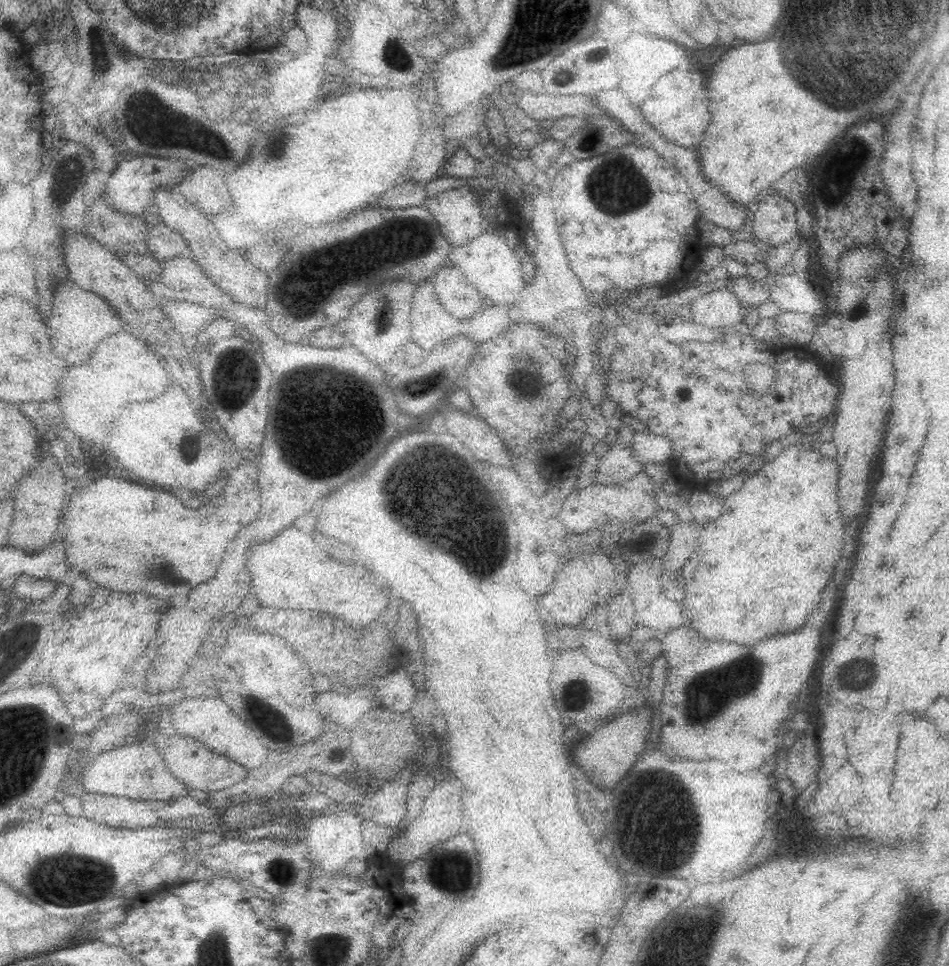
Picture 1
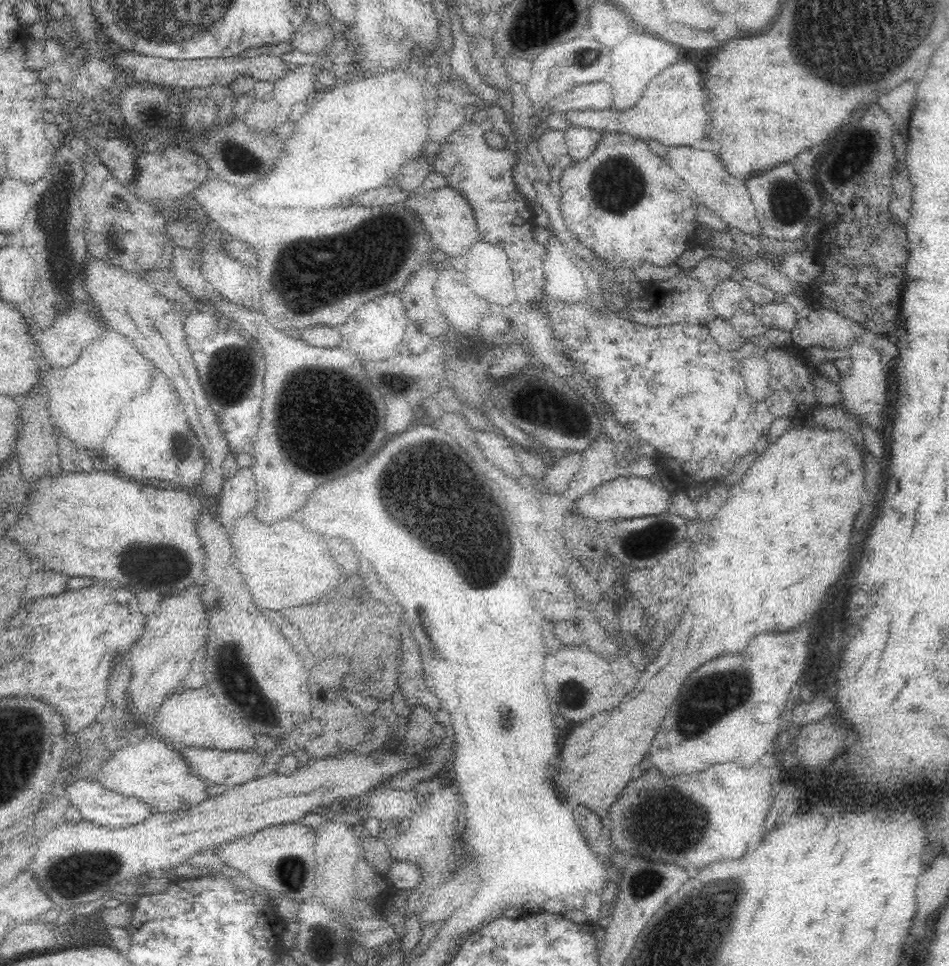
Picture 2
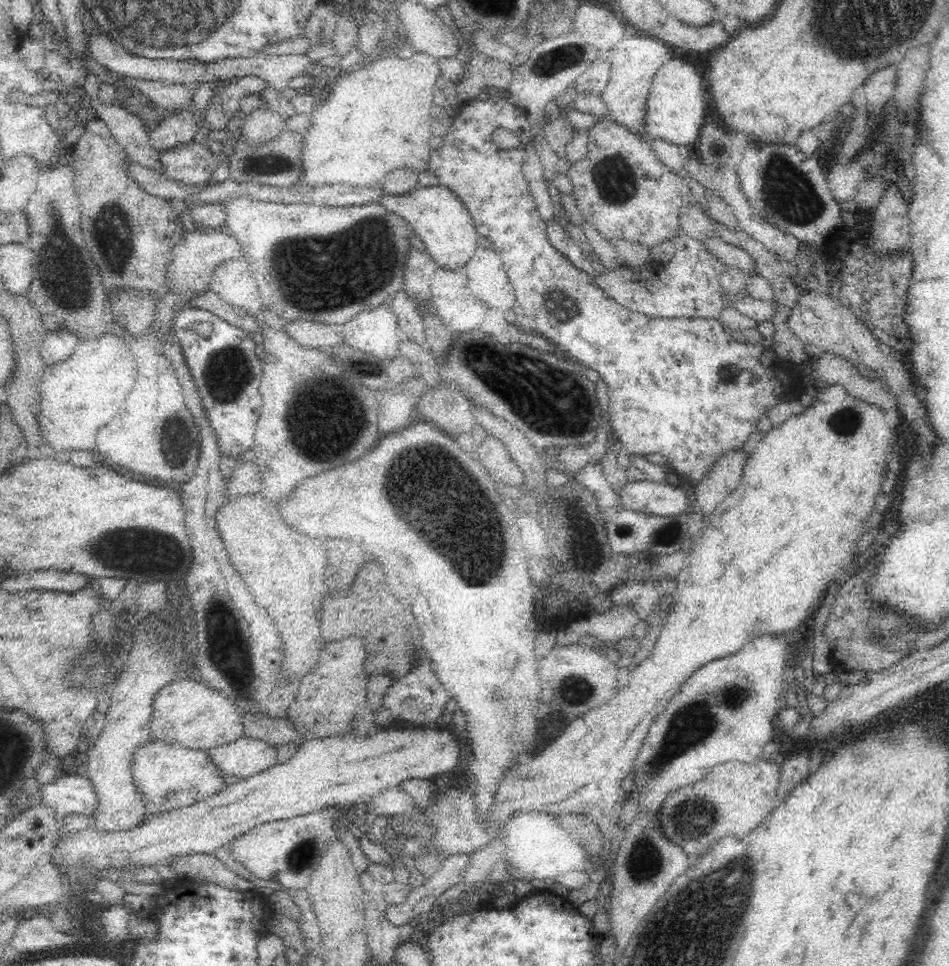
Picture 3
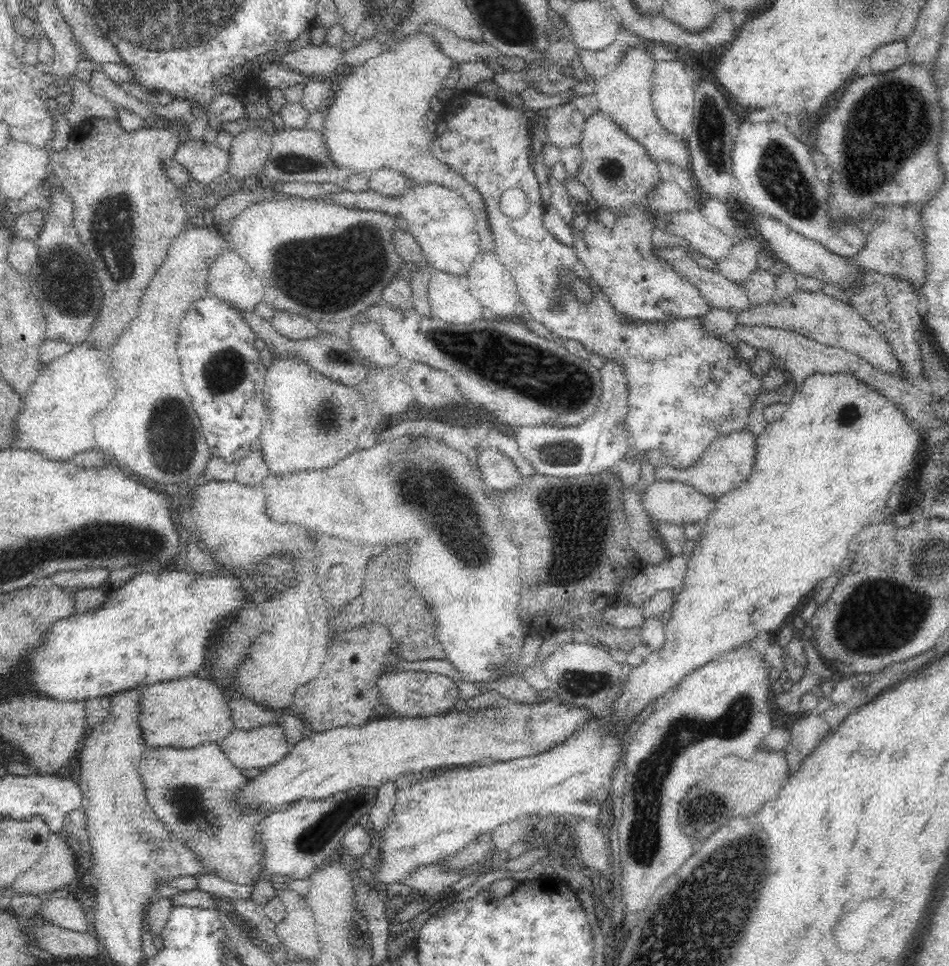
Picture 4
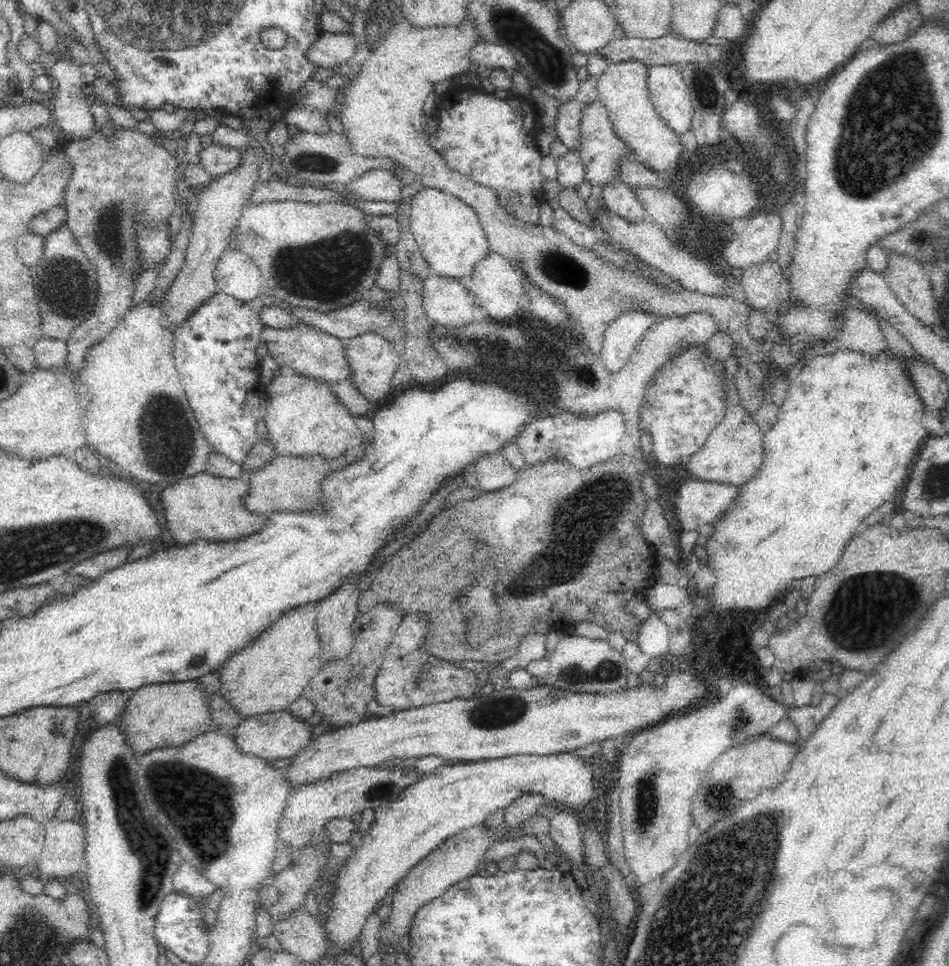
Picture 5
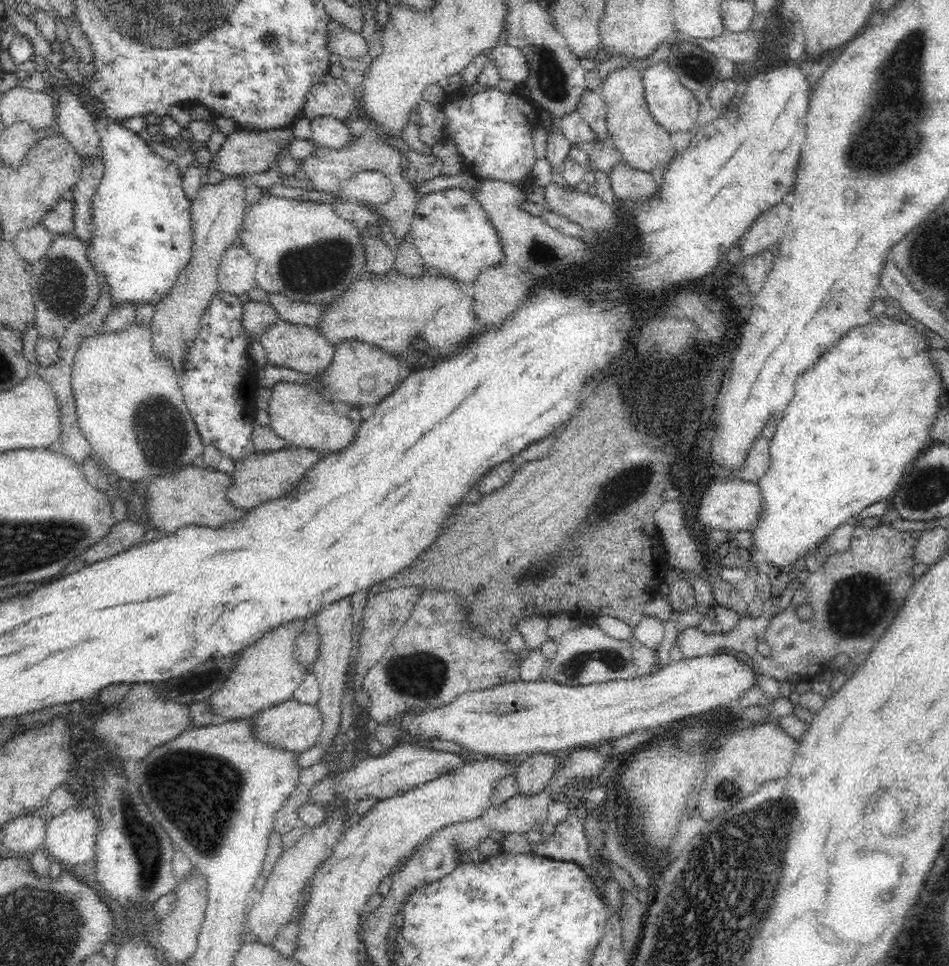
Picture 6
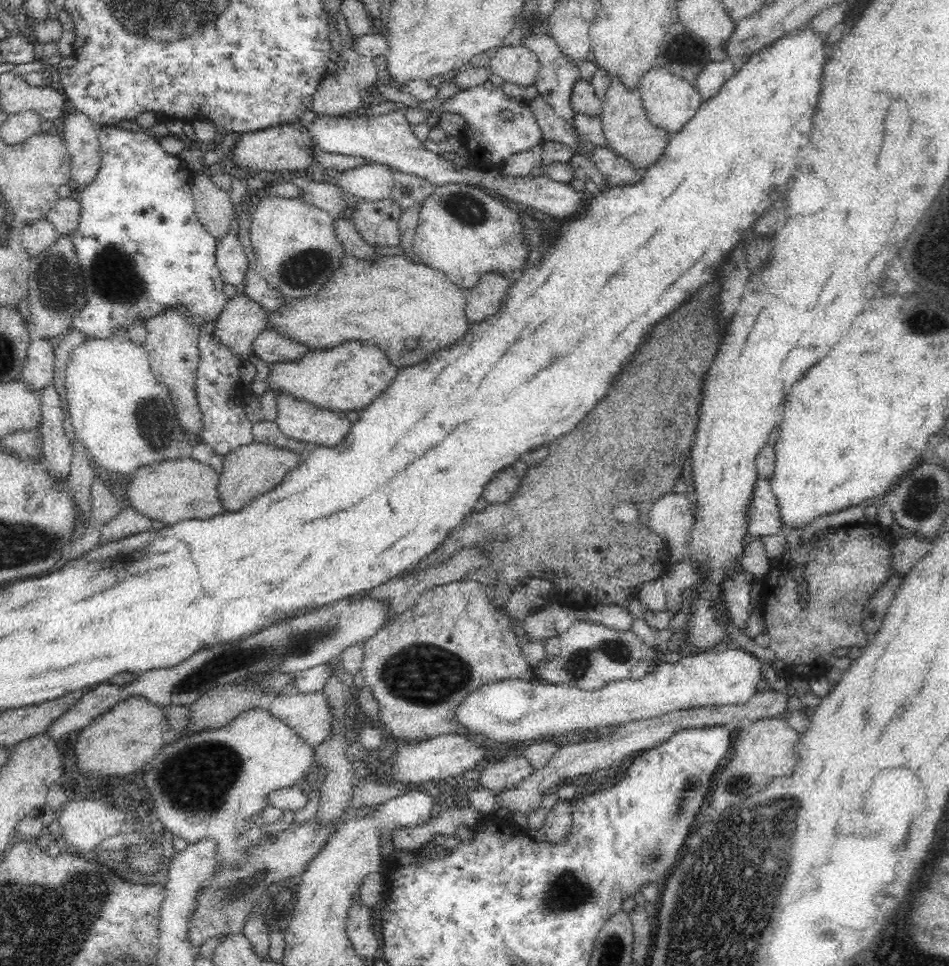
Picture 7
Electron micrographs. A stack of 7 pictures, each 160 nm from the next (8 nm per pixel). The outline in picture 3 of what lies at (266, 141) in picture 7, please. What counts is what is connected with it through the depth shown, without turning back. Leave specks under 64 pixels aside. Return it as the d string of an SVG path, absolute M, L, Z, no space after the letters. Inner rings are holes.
M195 142L178 143L159 153L158 161L162 174L190 187L206 184L219 163L207 145Z

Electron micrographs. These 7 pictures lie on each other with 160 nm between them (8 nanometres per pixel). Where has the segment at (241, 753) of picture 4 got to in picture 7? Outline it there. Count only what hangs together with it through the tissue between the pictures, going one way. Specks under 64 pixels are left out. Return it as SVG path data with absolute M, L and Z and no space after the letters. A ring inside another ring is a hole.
M321 691L275 695L271 697L267 711L311 747L324 742L329 736L332 713Z

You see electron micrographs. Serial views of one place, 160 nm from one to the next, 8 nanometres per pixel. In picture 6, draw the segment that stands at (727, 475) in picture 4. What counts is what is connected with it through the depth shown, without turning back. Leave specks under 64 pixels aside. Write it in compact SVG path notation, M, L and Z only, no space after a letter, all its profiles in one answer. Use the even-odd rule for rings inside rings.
M762 435L756 436L748 450L745 464L738 471L730 471L730 477L742 482L757 482L770 467L768 440Z

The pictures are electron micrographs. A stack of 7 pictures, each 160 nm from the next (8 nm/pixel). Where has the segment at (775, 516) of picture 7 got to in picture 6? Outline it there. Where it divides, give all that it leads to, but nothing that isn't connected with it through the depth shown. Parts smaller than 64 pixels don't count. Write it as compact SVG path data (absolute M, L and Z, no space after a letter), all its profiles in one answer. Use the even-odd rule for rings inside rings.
M717 473L708 480L706 488L698 497L696 520L702 527L721 531L750 530L761 514L760 490L755 482L742 482Z

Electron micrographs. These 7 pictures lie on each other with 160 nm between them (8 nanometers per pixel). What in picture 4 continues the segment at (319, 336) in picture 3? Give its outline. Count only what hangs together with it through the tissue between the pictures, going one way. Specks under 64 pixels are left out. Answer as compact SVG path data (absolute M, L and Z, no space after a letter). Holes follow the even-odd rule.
M276 309L275 315L270 321L278 334L297 343L322 334L322 330L314 322L306 320L306 316L297 311Z

